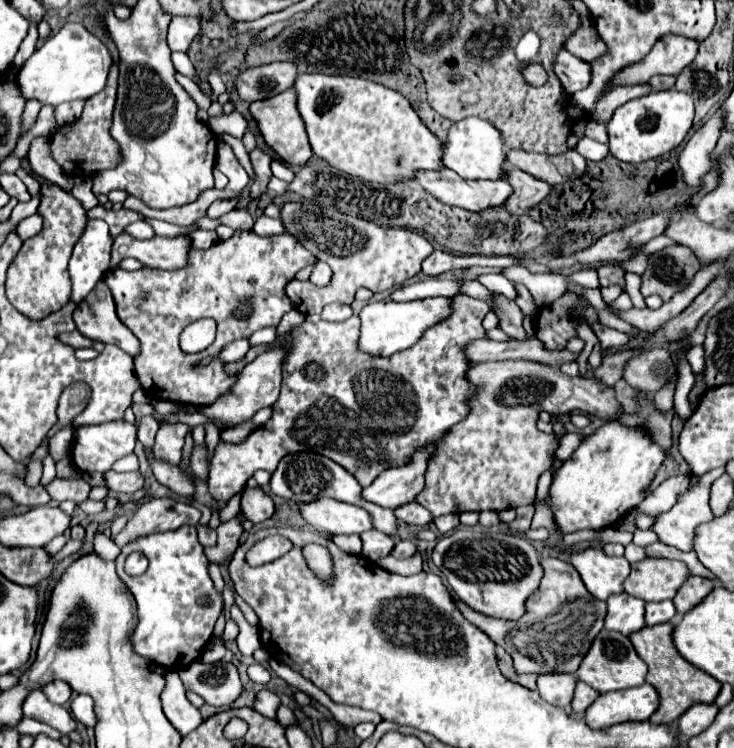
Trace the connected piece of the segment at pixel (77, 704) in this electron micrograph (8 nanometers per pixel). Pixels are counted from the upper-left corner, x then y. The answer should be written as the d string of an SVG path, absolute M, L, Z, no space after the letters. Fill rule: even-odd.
M75 696L71 700L71 712L73 716L83 722L87 728L95 726L95 716L93 716L93 700L89 696Z

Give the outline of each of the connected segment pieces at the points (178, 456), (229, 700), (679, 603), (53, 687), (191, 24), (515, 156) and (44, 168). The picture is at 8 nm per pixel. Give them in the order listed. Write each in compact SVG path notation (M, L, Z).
M163 424L155 436L153 454L165 464L179 466L183 460L183 447L188 426L184 424Z
M193 662L179 672L187 690L199 694L211 706L231 706L243 692L237 666L233 662Z
M689 576L685 584L677 590L677 596L673 598L673 604L679 614L689 612L695 604L699 604L709 592L713 590L713 582L701 576Z
M55 680L55 682L47 684L47 686L43 688L43 692L45 692L45 696L49 696L49 700L53 700L53 704L59 704L59 706L67 704L69 698L71 698L71 688L69 688L69 684L65 684L65 682L61 682L61 680Z
M183 16L173 18L169 24L169 34L167 34L169 48L187 54L191 48L191 42L199 36L199 30L201 26L195 18L183 18Z
M509 150L507 162L519 170L529 172L531 176L537 176L537 180L545 180L547 184L565 184L579 178L587 168L587 160L575 150L557 156Z
M35 138L31 142L29 162L31 162L31 166L33 166L33 170L37 174L45 176L47 180L55 182L57 186L70 193L74 186L74 179L69 174L65 174L57 166L57 162L51 158L51 154L49 154L49 140L47 138Z

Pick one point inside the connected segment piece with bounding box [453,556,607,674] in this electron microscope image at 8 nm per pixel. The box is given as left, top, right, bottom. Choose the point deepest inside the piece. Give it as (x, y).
(566, 619)

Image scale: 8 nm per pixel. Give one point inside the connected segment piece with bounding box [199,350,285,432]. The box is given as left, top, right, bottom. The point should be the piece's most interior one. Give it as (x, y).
(257, 386)

